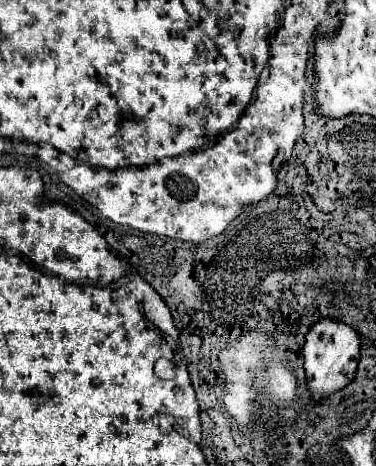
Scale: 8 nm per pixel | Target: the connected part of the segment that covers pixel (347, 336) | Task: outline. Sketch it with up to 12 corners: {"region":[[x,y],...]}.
{"region":[[322,318],[304,356],[312,400],[354,380],[360,336]]}

